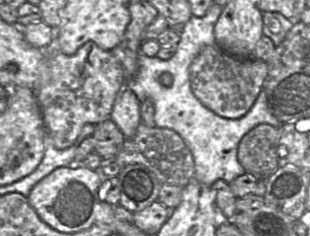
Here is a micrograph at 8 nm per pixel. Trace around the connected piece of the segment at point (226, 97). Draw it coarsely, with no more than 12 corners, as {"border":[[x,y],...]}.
{"border":[[205,46],[190,66],[195,97],[238,119],[255,103],[267,63]]}

